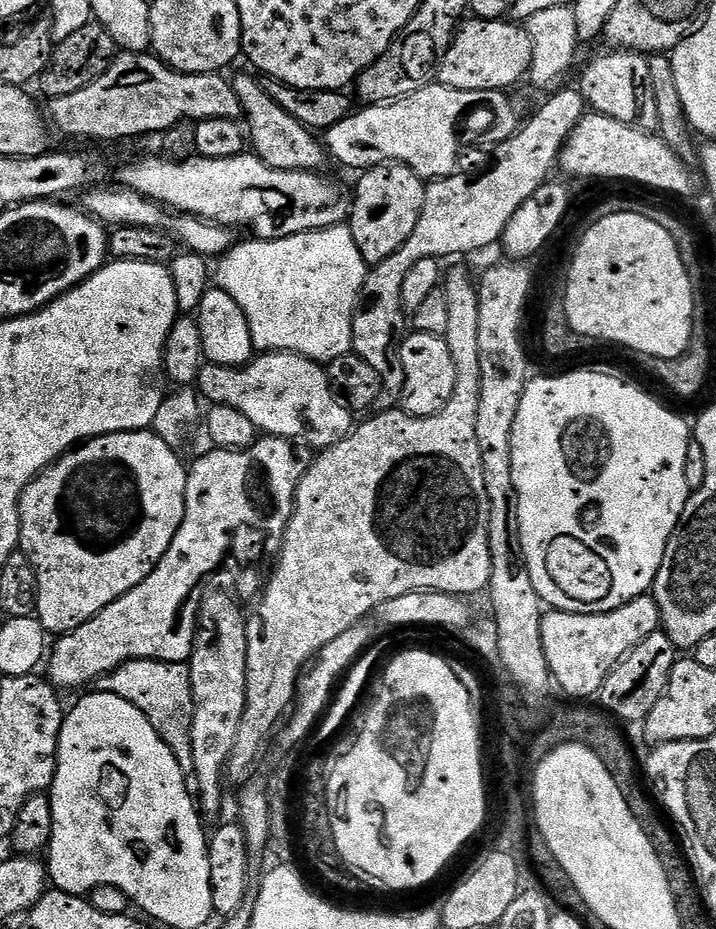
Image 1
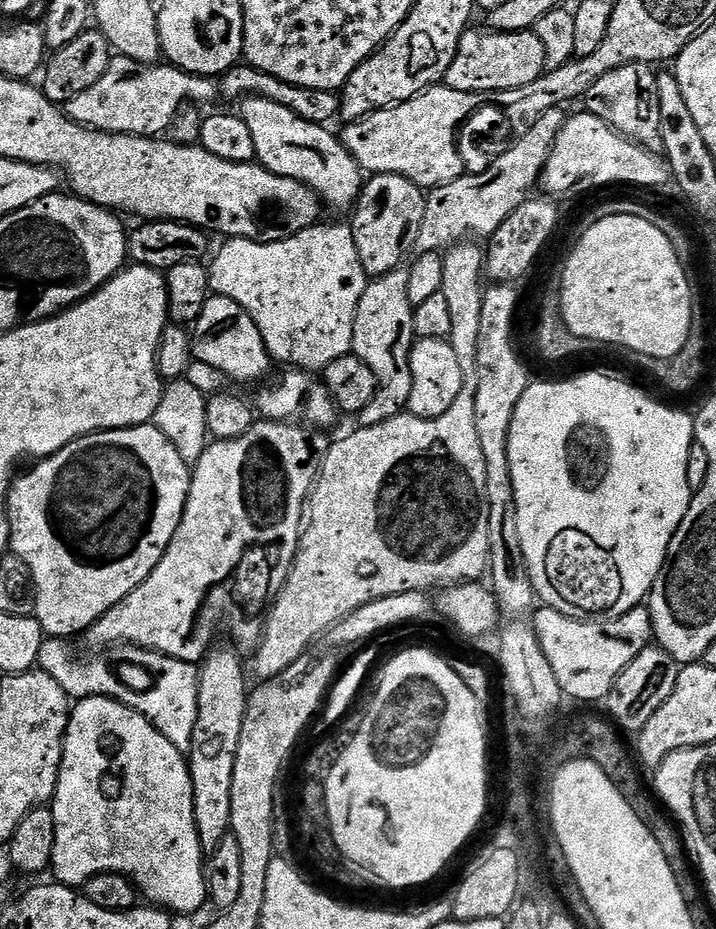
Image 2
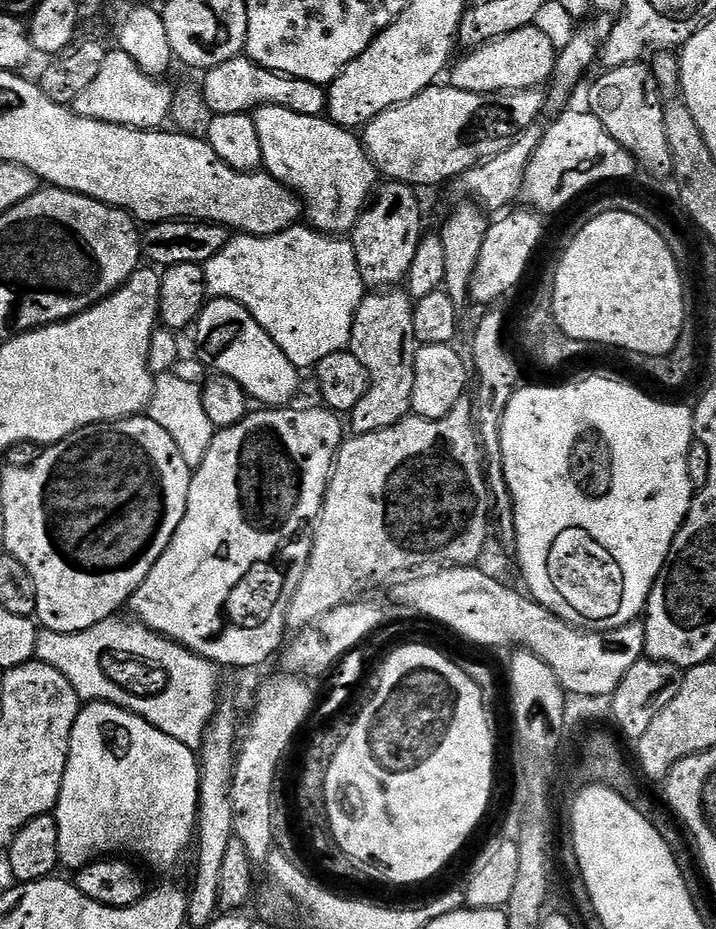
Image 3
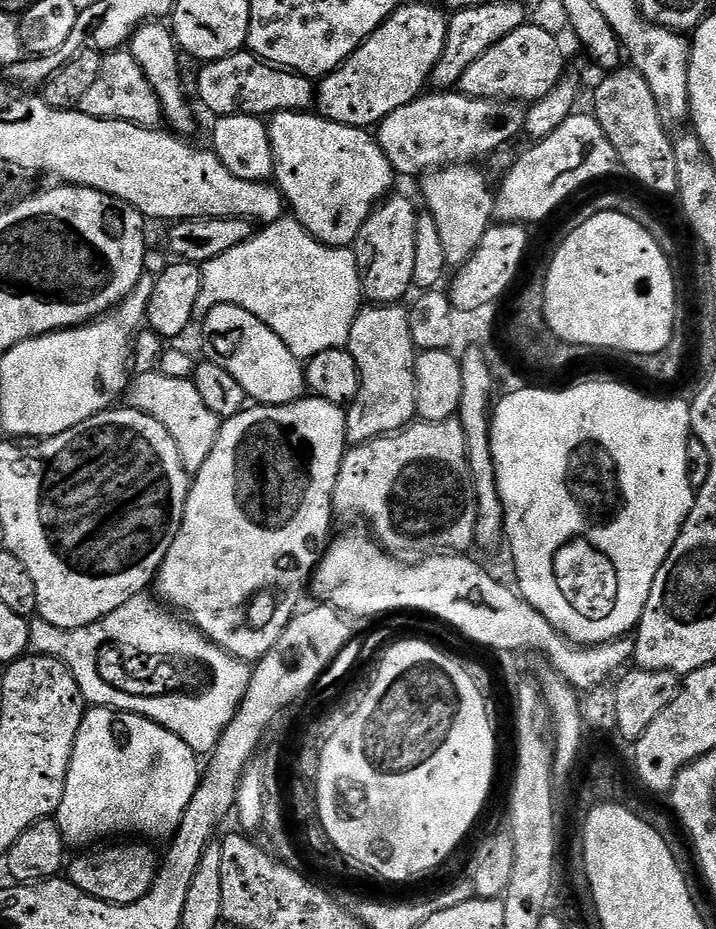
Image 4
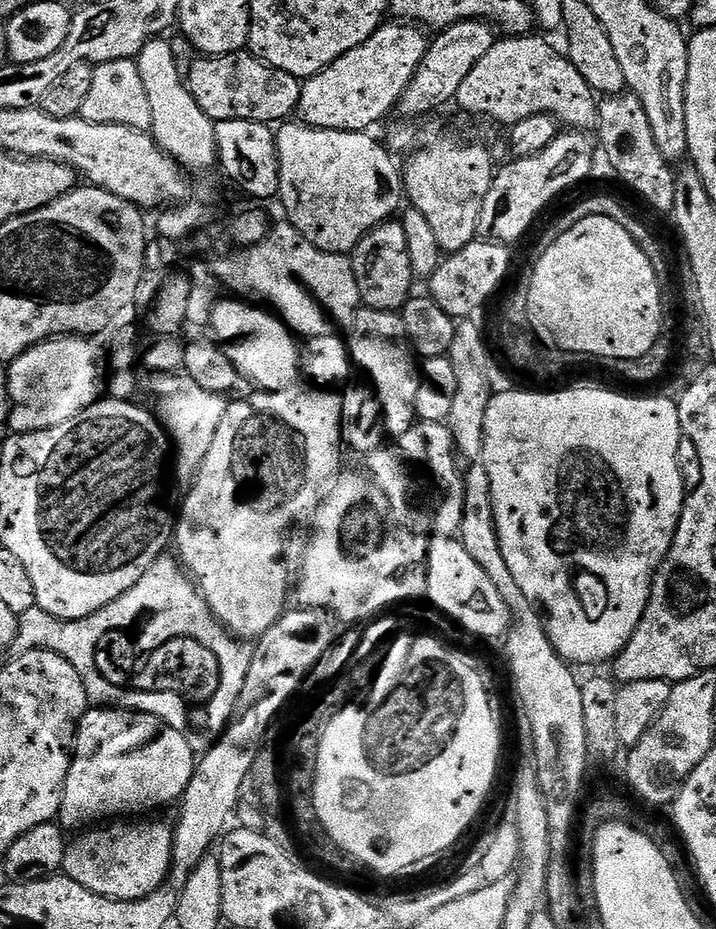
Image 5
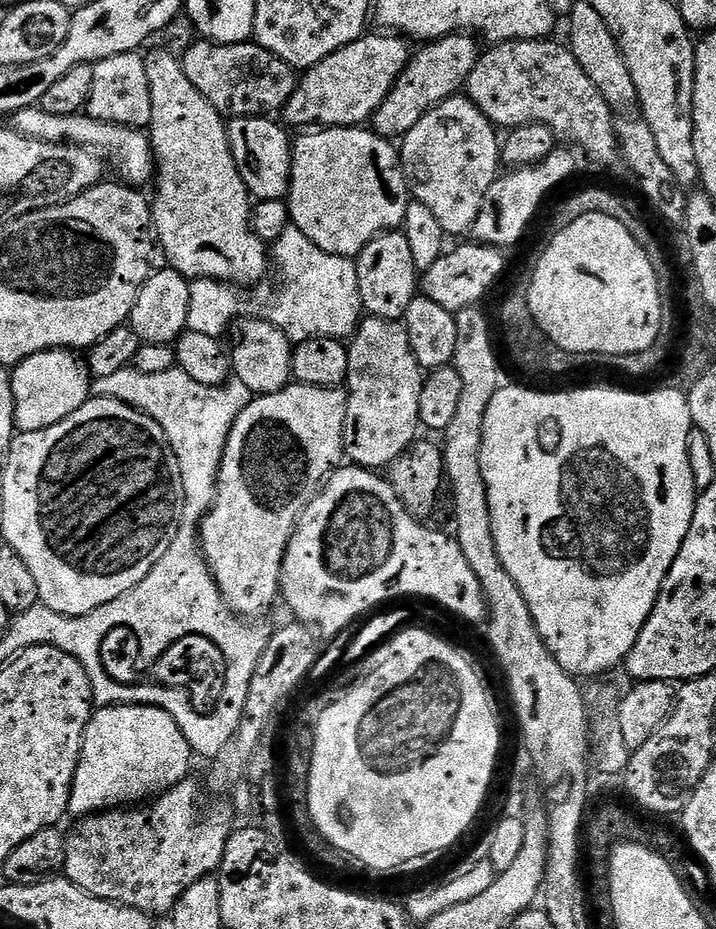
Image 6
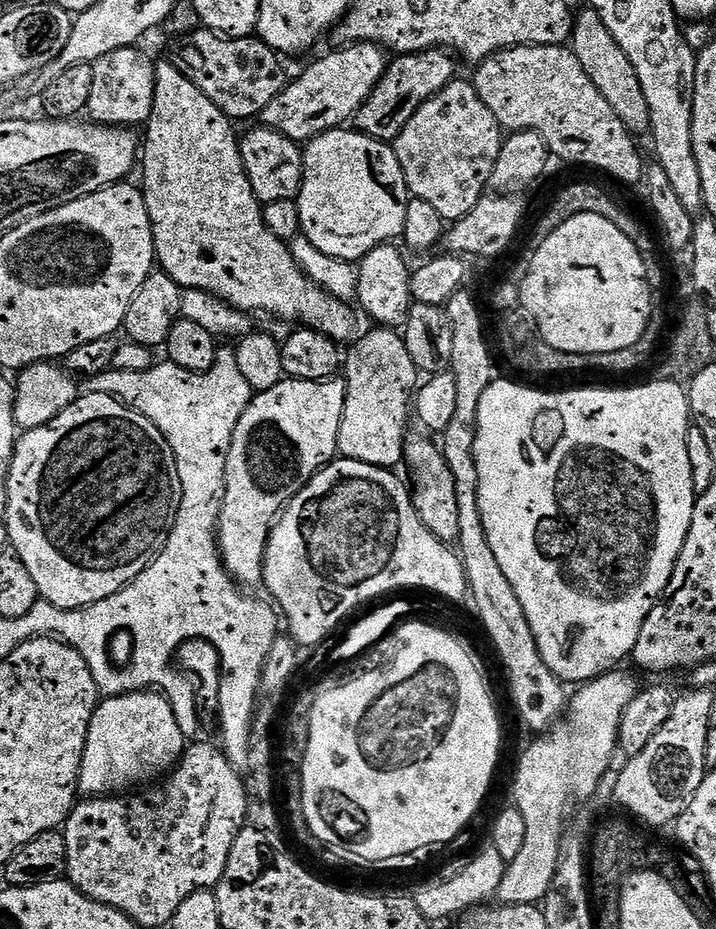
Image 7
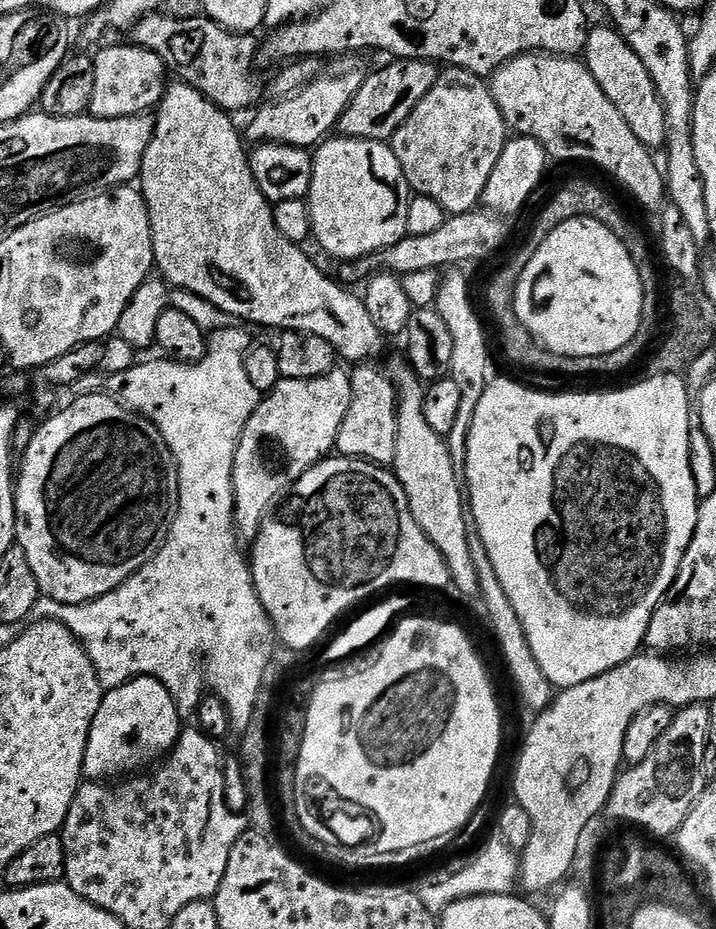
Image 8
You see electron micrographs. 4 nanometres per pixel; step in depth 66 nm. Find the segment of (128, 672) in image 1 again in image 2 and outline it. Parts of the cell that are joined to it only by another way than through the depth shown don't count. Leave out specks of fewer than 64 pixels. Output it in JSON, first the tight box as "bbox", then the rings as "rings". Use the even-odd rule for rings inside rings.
{"bbox":[36,638,200,753],"rings":[[[64,638],[45,639],[42,650],[36,659],[39,671],[50,674],[62,690],[73,701],[79,702],[91,696],[105,696],[111,700],[116,700],[120,704],[125,704],[127,708],[133,708],[135,712],[141,712],[158,731],[174,746],[179,752],[187,753],[192,748],[192,735],[194,734],[194,722],[198,722],[198,682],[200,681],[200,669],[197,665],[187,664],[178,658],[170,658],[161,652],[152,652],[149,648],[133,648],[131,646],[113,646],[107,649],[106,654],[96,654],[93,660],[79,660],[76,652],[71,648],[69,641]],[[116,664],[120,668],[145,668],[152,675],[152,685],[145,692],[139,692],[136,688],[131,688],[124,680],[116,677]]]}

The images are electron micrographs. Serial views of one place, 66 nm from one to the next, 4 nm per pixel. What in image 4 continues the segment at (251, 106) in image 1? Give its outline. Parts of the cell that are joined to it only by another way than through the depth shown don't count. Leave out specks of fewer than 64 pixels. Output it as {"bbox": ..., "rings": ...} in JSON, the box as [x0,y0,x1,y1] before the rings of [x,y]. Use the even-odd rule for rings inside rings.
{"bbox":[267,111,394,248],"rings":[[[307,111],[278,112],[267,121],[267,126],[270,150],[274,154],[274,184],[280,189],[291,215],[314,239],[326,246],[346,248],[355,245],[368,215],[393,191],[394,171],[380,149],[377,137],[363,128],[339,124]]]}

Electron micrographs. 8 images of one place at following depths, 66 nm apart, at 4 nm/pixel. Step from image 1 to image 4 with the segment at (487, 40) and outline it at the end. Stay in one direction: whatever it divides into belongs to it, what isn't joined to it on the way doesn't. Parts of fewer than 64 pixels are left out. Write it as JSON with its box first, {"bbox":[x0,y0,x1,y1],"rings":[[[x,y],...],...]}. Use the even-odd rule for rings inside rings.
{"bbox":[458,22,566,102],"rings":[[[525,22],[514,34],[506,34],[502,42],[490,46],[482,58],[470,62],[462,74],[458,88],[474,99],[531,102],[540,100],[566,75],[561,41],[546,30]]]}

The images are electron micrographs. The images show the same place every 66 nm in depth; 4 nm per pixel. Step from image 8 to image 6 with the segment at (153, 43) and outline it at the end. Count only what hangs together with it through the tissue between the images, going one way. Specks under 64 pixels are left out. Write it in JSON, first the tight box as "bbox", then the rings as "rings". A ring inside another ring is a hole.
{"bbox":[182,38,298,118],"rings":[[[200,38],[186,51],[182,63],[186,78],[194,82],[194,90],[225,118],[279,113],[298,83],[297,73],[289,64],[255,42],[215,44],[213,40]]]}

